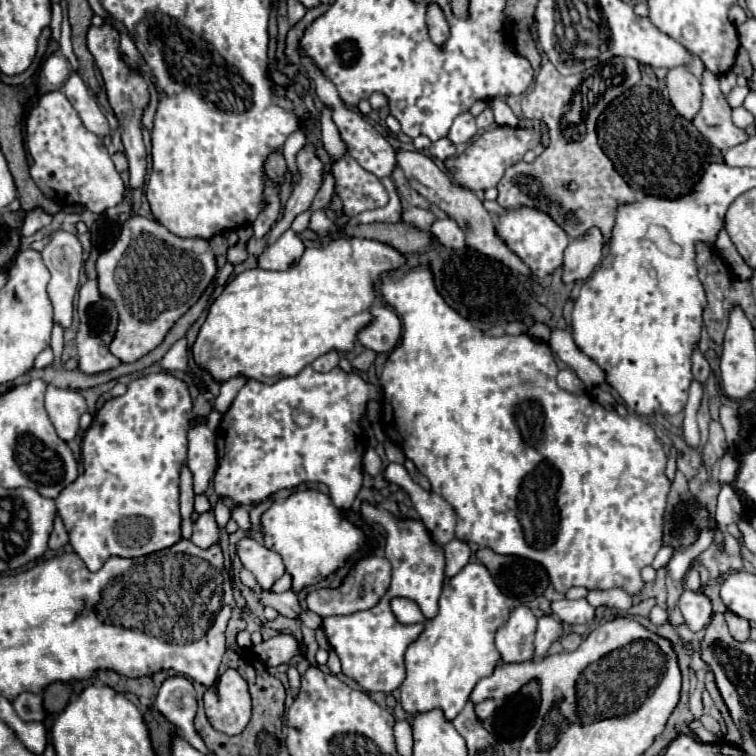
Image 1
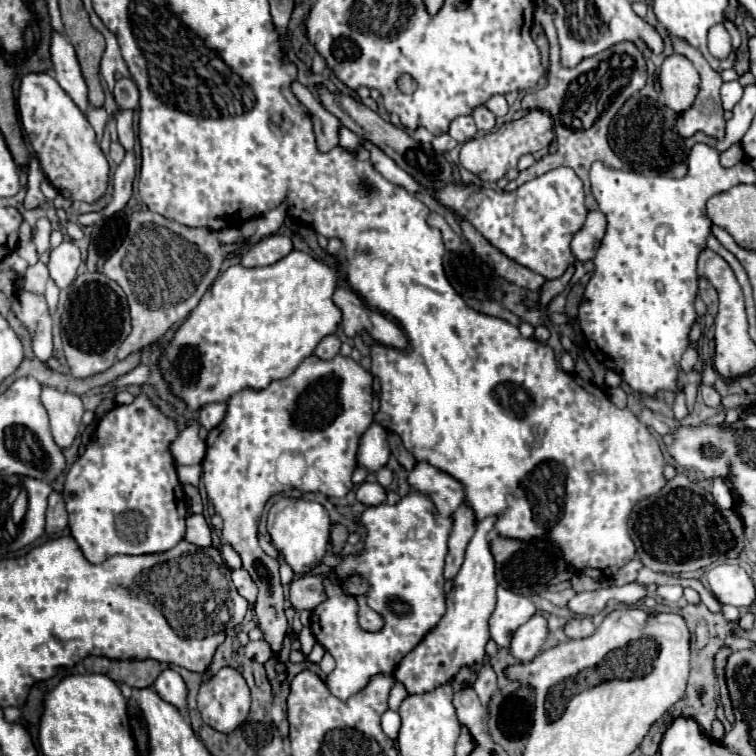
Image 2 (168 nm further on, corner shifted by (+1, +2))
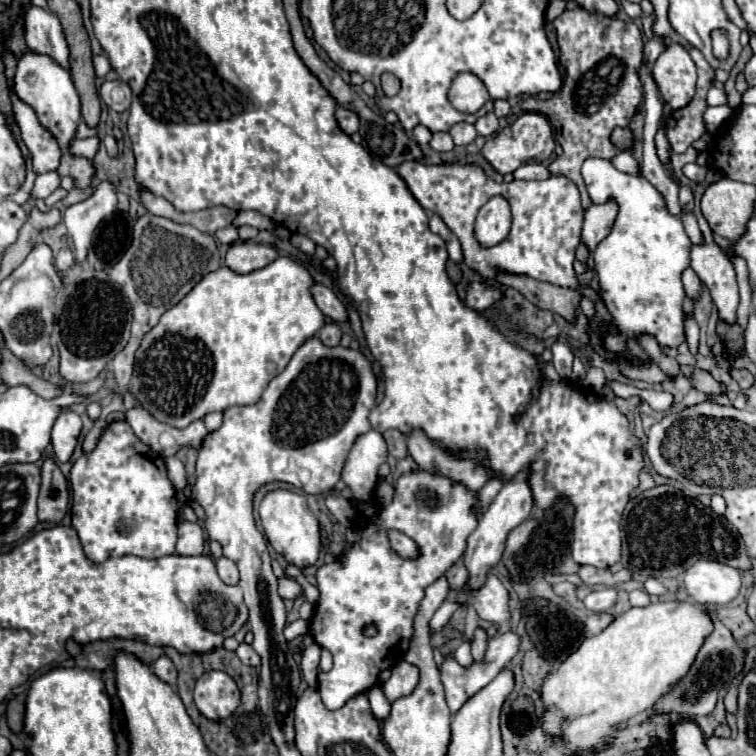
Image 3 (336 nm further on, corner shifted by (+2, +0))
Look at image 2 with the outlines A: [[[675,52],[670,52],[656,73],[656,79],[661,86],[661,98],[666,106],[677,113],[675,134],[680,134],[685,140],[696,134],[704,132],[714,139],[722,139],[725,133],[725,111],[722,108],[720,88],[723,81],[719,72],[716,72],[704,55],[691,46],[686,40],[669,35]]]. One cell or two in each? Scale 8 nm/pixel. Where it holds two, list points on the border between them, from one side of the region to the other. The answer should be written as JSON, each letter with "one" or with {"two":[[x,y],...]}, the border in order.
{"A":{"two":[[674,52],[681,53],[693,65],[700,79],[693,101],[677,114]]}}

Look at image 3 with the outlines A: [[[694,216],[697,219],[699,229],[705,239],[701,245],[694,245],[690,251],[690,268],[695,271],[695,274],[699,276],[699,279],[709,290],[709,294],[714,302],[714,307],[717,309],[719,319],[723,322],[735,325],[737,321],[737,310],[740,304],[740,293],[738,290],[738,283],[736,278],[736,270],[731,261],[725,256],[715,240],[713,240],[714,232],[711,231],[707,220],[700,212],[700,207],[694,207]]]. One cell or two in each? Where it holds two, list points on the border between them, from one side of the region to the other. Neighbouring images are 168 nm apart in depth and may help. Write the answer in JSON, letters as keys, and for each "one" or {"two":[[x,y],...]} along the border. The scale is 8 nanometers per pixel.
{"A":"one"}

